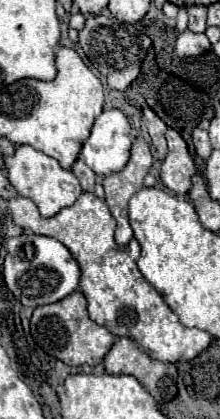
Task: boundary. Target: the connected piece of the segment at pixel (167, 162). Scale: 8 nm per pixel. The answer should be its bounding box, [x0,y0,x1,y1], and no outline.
[160,129,196,195]

